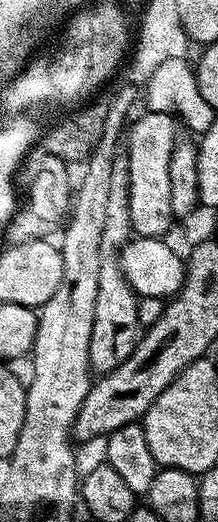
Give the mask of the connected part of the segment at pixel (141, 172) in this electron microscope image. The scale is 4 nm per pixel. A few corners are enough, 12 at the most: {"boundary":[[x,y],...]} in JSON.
{"boundary":[[145,111],[126,134],[136,236],[167,237],[177,121]]}

